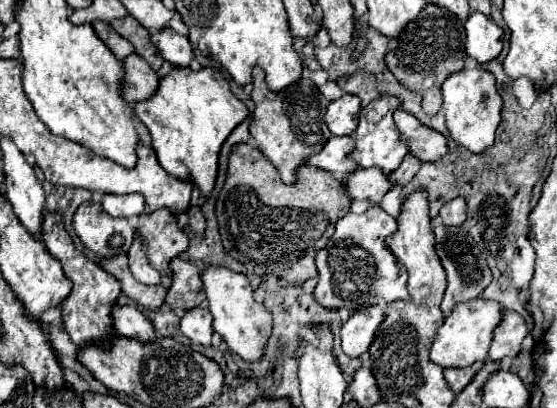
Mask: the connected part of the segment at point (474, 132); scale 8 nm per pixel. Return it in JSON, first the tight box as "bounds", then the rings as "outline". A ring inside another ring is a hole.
{"bounds":[443,67,503,153],"outline":[[[483,67],[463,69],[455,75],[449,75],[443,83],[443,113],[447,119],[447,127],[451,137],[467,147],[473,153],[481,153],[495,141],[495,131],[501,123],[503,99],[497,91],[495,77]]]}

